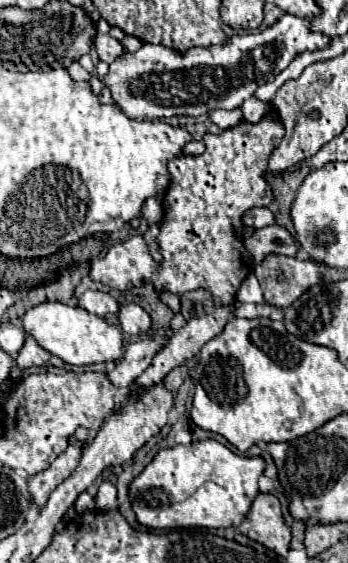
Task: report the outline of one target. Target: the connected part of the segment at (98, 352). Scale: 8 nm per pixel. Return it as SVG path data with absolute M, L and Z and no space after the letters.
M40 303L22 315L22 327L30 333L36 343L48 353L60 357L64 363L90 365L116 361L122 357L122 331L116 325L106 323L102 317L84 311L82 307L72 307L64 303Z

